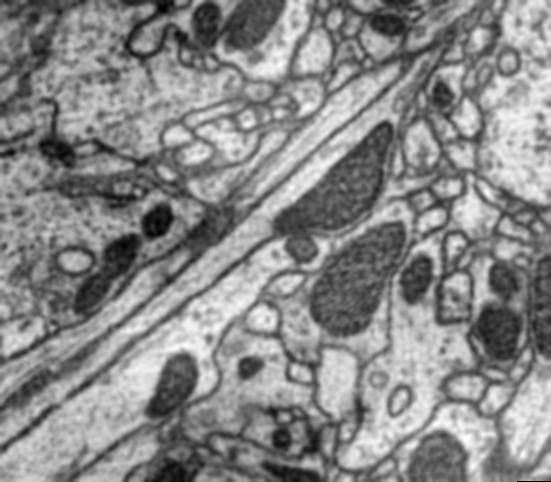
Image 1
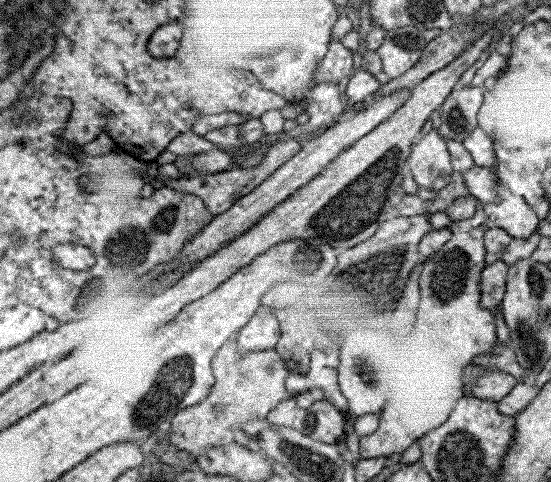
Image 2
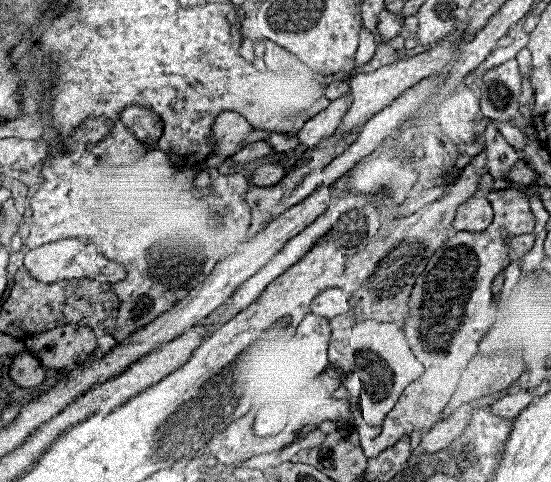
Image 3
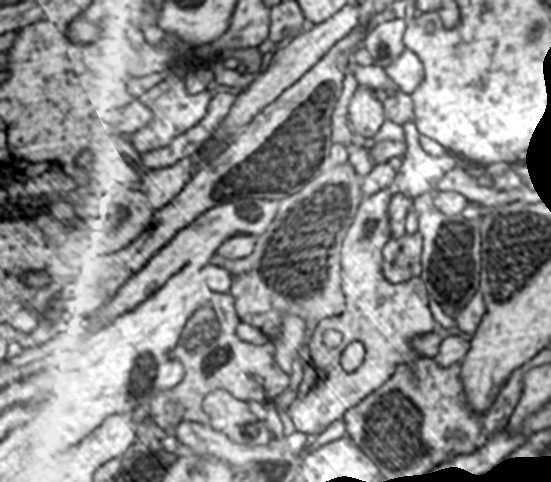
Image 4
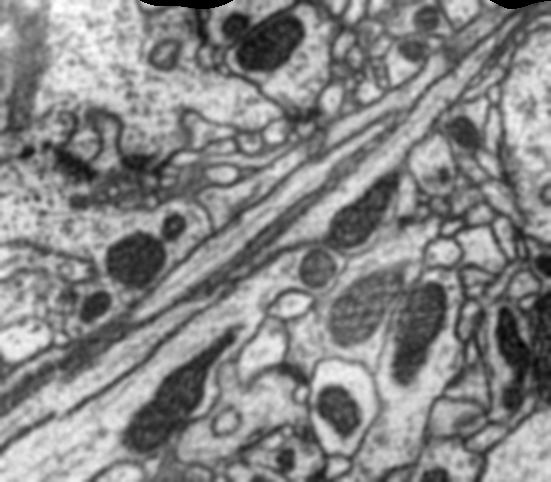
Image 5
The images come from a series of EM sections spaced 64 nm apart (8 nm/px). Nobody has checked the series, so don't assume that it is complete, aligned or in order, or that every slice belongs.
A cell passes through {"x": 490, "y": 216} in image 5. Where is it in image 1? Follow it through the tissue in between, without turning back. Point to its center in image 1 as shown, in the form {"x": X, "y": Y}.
{"x": 446, "y": 188}

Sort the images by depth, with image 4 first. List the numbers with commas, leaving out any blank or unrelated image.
4, 1, 2, 5, 3

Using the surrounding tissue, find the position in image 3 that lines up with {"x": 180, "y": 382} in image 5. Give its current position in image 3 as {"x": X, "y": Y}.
{"x": 224, "y": 382}

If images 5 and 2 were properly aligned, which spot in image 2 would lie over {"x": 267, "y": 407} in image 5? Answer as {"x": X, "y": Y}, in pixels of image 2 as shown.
{"x": 258, "y": 396}

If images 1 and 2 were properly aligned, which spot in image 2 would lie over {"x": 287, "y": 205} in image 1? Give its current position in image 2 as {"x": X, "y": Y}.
{"x": 293, "y": 217}

